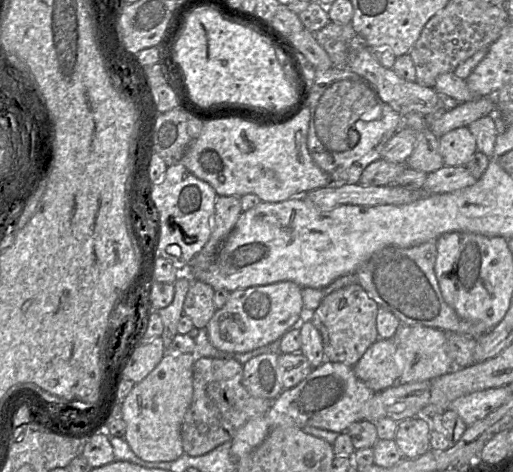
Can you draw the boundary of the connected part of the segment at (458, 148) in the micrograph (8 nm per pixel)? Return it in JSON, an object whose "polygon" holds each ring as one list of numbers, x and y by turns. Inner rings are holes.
{"polygon":[[468,127,453,129,439,138,444,166,465,166,476,152,476,141]]}

